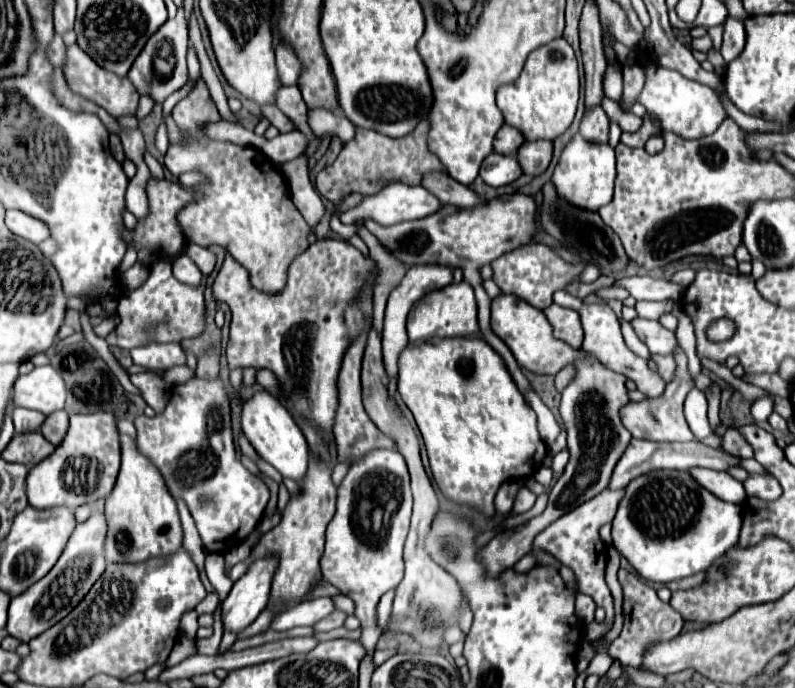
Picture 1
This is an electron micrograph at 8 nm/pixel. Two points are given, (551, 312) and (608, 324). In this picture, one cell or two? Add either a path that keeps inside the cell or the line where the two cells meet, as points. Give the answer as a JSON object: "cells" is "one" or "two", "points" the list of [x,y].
{"cells":"two","points":[[553,303],[571,308],[571,310],[575,310],[575,312],[580,314],[580,321],[584,330],[581,350]]}

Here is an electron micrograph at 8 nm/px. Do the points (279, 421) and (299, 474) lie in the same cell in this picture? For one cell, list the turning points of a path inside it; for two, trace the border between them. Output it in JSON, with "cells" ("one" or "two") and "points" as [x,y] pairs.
{"cells":"one","points":[[289,448]]}

